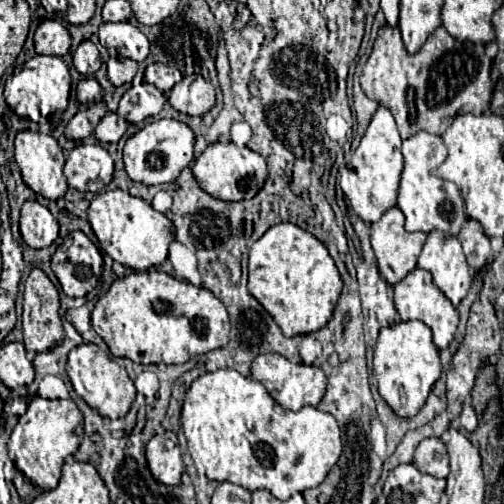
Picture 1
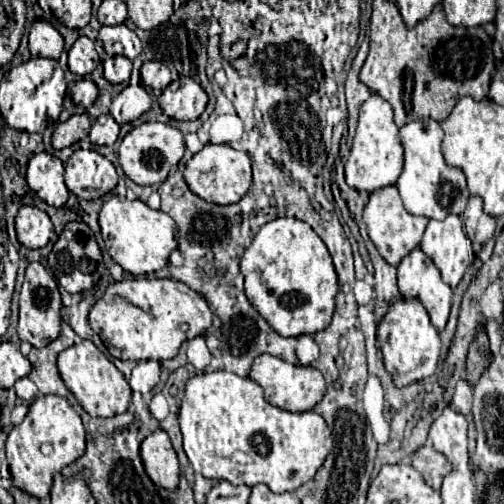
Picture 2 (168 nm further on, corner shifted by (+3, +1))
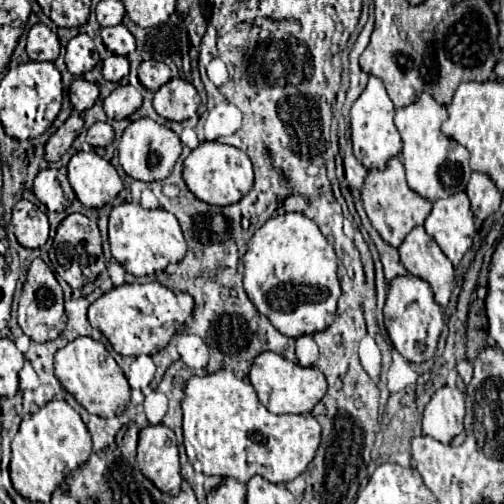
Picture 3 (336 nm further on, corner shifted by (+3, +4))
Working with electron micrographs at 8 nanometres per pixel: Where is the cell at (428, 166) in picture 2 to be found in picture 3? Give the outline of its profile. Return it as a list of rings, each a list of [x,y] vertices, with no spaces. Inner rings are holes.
[[[416,94],[416,102],[398,108],[396,110],[396,126],[402,136],[404,148],[402,148],[402,162],[406,168],[406,180],[408,186],[418,192],[422,198],[428,198],[430,202],[438,198],[448,198],[460,190],[466,190],[468,178],[470,178],[470,154],[468,150],[458,144],[452,138],[446,138],[440,130],[440,124],[448,118],[446,106],[438,104],[430,94]]]

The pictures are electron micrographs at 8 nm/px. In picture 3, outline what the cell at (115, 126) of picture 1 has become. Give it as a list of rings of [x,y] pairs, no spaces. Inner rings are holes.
[[[96,122],[86,132],[86,142],[94,148],[104,148],[104,146],[112,144],[112,140],[114,140],[114,130],[108,122]]]

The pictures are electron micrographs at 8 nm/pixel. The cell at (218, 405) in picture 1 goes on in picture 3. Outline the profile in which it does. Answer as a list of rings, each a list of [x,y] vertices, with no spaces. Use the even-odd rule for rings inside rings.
[[[218,370],[202,378],[192,376],[184,388],[182,412],[183,444],[194,470],[196,472],[200,470],[202,474],[208,474],[208,476],[210,474],[232,476],[242,484],[246,484],[254,474],[260,474],[274,484],[294,480],[312,462],[320,444],[320,424],[316,422],[314,416],[310,414],[280,414],[278,416],[278,414],[268,412],[260,404],[252,384],[248,380],[236,378],[232,370]]]

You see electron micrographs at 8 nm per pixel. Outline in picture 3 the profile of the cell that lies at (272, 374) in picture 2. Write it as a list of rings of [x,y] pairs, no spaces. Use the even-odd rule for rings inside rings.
[[[262,352],[254,358],[254,364],[250,368],[250,384],[254,386],[258,400],[274,414],[306,414],[312,412],[312,408],[320,402],[320,398],[326,394],[326,378],[324,374],[310,366],[304,368],[300,364],[288,362],[276,352]]]

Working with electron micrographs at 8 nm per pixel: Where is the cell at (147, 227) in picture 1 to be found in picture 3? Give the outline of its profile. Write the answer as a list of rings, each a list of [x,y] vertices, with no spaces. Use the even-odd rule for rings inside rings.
[[[128,202],[114,206],[110,212],[110,250],[112,256],[130,272],[132,276],[148,276],[164,270],[172,262],[180,262],[186,254],[186,240],[182,236],[180,224],[174,214],[156,208],[144,210],[140,204]]]

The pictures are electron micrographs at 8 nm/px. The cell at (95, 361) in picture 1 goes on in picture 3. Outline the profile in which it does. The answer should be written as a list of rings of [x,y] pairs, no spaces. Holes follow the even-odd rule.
[[[80,336],[72,342],[68,342],[64,348],[60,348],[54,356],[54,370],[58,382],[64,386],[66,392],[70,392],[80,406],[84,406],[90,414],[112,418],[124,412],[130,404],[130,386],[122,372],[122,368],[116,364],[112,354],[104,348],[102,342]]]

